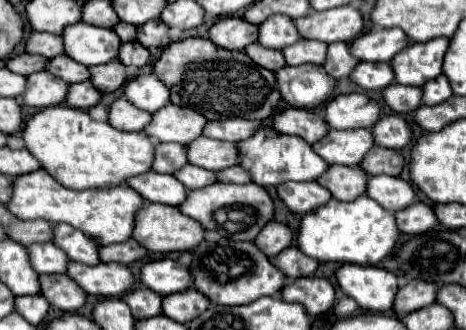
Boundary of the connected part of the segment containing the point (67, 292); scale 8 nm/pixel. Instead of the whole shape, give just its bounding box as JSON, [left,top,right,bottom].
[38,275,86,311]

